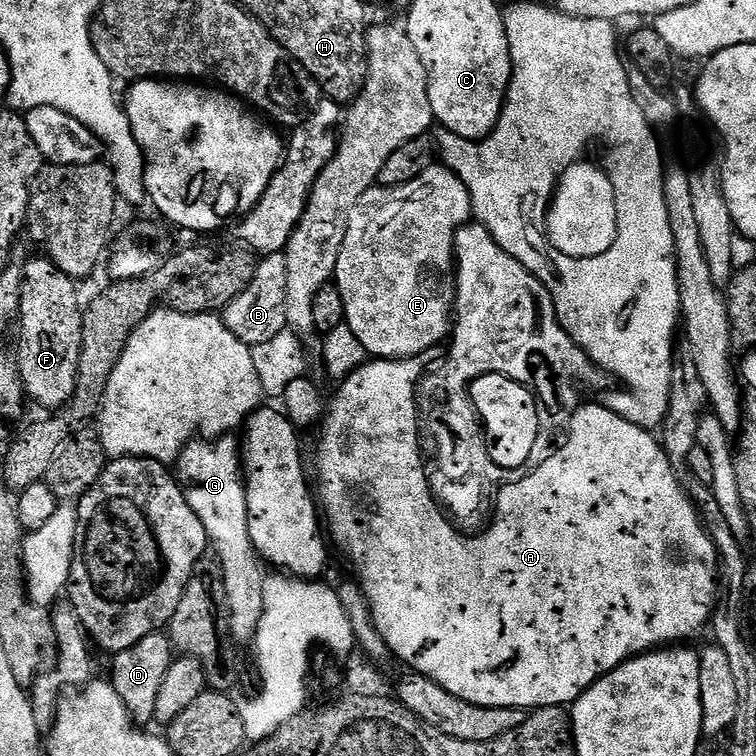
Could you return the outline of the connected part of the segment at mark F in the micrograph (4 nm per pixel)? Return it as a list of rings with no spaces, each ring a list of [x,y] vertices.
[[[40,254],[37,257],[37,260],[29,259],[24,265],[18,315],[18,367],[27,399],[47,410],[59,410],[72,401],[80,373],[84,308],[76,293],[77,281],[62,274],[62,270],[58,270],[58,266],[54,266],[47,256]]]

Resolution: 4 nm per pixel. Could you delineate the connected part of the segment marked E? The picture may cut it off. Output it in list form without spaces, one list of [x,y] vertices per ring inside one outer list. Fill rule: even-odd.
[[[443,166],[427,168],[425,172],[418,174],[418,178],[414,178],[414,182],[406,182],[402,186],[394,186],[393,188],[373,186],[368,189],[366,194],[362,194],[362,198],[358,198],[358,202],[352,207],[348,215],[346,234],[336,259],[334,283],[336,289],[342,294],[344,318],[347,326],[350,330],[354,330],[354,338],[358,338],[358,342],[362,342],[362,346],[368,351],[369,357],[404,360],[408,356],[424,356],[435,344],[440,344],[443,340],[445,343],[450,332],[449,321],[447,319],[444,321],[444,315],[447,312],[449,315],[450,312],[450,288],[449,285],[447,288],[444,283],[447,280],[449,283],[450,273],[454,268],[454,233],[456,229],[469,223],[472,219],[472,203],[468,200],[468,192],[464,188],[464,183],[456,177],[454,172]]]

